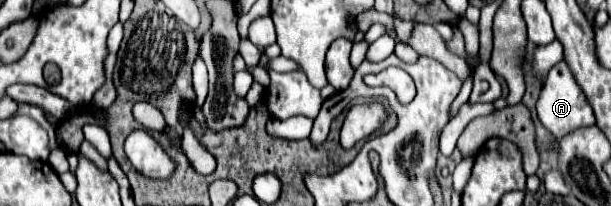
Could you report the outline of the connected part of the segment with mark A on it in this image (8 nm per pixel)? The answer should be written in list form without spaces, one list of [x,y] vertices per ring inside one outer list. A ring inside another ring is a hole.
[[[561,61],[559,65],[555,65],[549,71],[545,83],[547,85],[543,85],[543,91],[541,91],[539,101],[537,101],[537,115],[555,139],[565,137],[571,129],[577,129],[577,127],[583,127],[583,125],[595,125],[593,109],[591,109],[583,89],[577,85],[577,81],[575,81],[575,77],[573,77],[573,73],[571,73],[571,69],[565,61]]]

